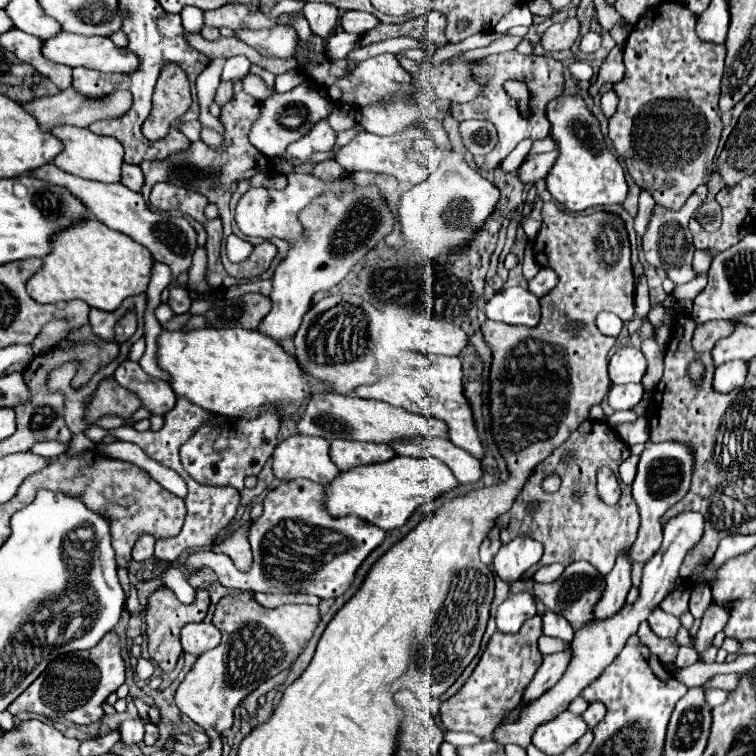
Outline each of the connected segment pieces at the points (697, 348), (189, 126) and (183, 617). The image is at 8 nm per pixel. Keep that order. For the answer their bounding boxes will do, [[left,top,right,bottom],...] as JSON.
[[693,321,733,353],[179,121,201,141],[145,587,209,671]]

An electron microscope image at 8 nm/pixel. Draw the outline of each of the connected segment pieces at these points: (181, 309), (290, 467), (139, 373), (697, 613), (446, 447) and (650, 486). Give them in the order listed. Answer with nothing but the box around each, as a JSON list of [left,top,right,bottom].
[[27,163,197,315],[273,435,339,485],[113,361,177,415],[689,585,711,619],[391,437,481,483],[627,441,693,563]]

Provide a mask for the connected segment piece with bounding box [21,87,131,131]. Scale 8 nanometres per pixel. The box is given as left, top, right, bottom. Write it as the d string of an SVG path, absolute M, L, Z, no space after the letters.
M73 87L57 93L57 95L45 95L45 97L37 97L37 99L31 99L27 103L21 103L21 107L33 115L37 119L37 123L51 131L53 127L57 125L75 125L75 127L89 127L91 123L95 123L97 119L111 119L111 117L117 117L117 115L123 115L123 111L129 109L129 103L131 103L131 95L129 91L115 91L113 95L105 97L105 99L95 99L95 101L89 101L89 99L81 99L81 95L77 95L73 91Z

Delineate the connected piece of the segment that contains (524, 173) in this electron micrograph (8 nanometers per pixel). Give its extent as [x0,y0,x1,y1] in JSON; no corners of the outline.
[517,151,557,185]

